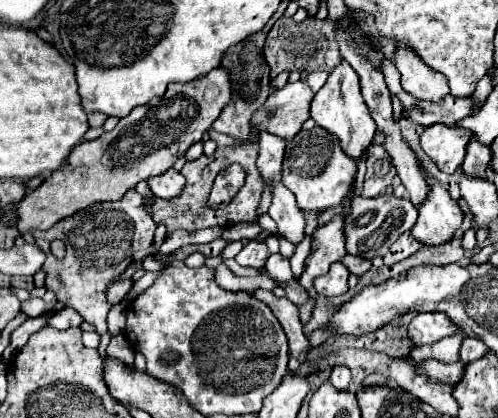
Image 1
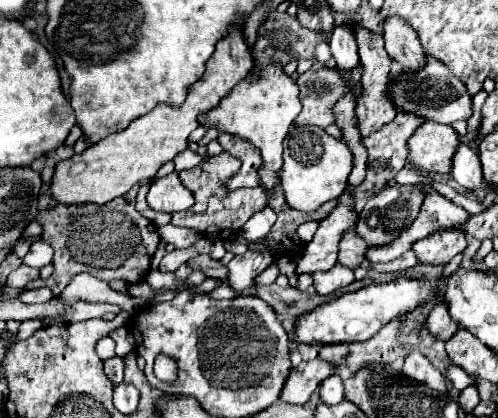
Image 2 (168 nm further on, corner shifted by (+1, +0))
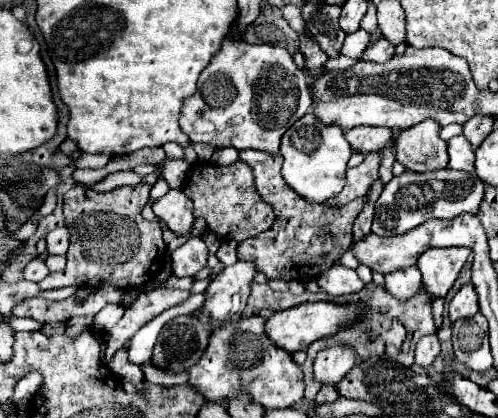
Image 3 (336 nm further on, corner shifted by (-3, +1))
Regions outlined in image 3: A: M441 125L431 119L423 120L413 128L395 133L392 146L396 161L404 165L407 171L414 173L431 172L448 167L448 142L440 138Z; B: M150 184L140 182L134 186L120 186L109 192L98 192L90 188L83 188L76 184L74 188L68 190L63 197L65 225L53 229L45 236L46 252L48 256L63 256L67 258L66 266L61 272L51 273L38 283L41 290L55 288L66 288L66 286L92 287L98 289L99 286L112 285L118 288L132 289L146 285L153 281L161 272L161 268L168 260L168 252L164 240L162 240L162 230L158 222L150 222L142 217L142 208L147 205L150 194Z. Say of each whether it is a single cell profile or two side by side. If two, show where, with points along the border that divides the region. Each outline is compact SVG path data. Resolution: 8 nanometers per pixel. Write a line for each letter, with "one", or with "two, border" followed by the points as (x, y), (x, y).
A: one
B: two, border (66, 224), (68, 247), (65, 255)

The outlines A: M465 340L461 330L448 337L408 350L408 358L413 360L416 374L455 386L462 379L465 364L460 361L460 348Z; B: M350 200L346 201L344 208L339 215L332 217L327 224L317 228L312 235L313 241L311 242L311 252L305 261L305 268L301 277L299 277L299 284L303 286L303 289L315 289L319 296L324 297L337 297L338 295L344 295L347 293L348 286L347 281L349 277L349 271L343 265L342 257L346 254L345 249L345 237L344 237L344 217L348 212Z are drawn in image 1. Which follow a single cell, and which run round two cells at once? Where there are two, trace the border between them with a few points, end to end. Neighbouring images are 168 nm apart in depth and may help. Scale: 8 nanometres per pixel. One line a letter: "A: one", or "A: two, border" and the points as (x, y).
A: two, border (459, 360), (452, 363), (435, 359), (422, 359), (414, 362)
B: two, border (341, 260), (336, 260), (324, 274), (320, 275), (313, 282), (314, 286)

